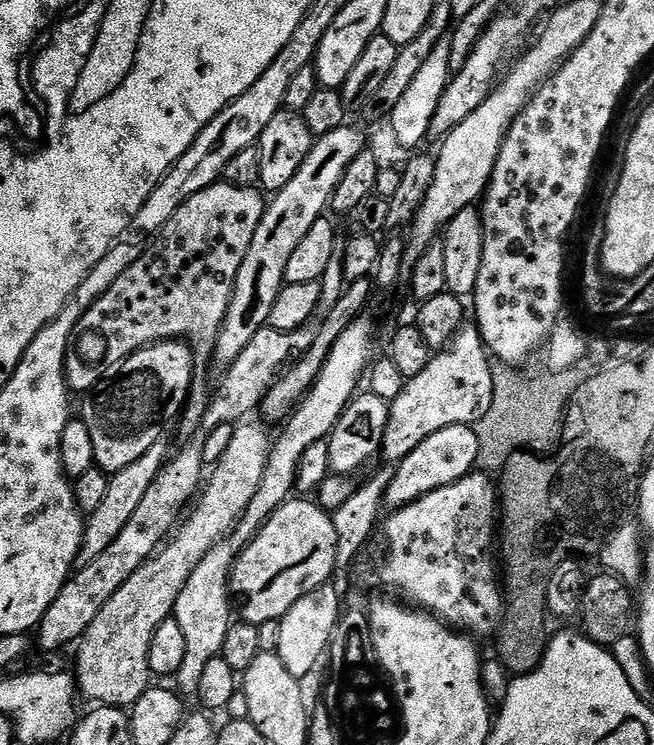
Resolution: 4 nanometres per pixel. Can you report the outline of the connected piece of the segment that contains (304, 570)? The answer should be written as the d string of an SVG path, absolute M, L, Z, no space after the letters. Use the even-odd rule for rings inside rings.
M290 498L282 507L278 510L274 510L274 514L265 522L259 532L256 533L250 543L248 543L245 548L240 552L240 557L236 559L236 565L232 567L232 575L228 578L228 595L230 597L231 607L234 609L241 621L246 624L265 624L271 620L279 621L287 612L290 610L290 606L294 606L294 602L298 602L298 598L302 598L306 594L310 594L310 590L322 587L323 584L329 583L333 579L332 571L337 571L336 564L336 545L333 543L334 537L333 533L330 531L330 520L326 515L326 512L319 503L313 502L311 504L311 499L308 498Z

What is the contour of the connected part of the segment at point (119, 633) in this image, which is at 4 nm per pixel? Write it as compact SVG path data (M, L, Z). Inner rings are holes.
M240 422L231 430L232 437L216 464L216 469L207 477L198 499L191 505L188 521L175 529L174 535L157 551L151 560L123 584L102 606L98 618L90 622L78 641L74 677L81 697L89 696L97 705L127 709L138 702L150 687L148 655L150 638L163 620L176 611L178 594L186 584L193 569L213 545L219 544L244 516L250 498L254 496L266 462L272 449L273 437L263 428L265 425Z

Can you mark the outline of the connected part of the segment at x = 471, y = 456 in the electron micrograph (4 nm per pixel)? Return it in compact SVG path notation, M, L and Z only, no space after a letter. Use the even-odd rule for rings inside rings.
M467 424L446 426L430 434L417 448L395 465L398 478L391 478L384 496L412 496L417 500L442 486L454 483L476 468L478 443L475 430Z

